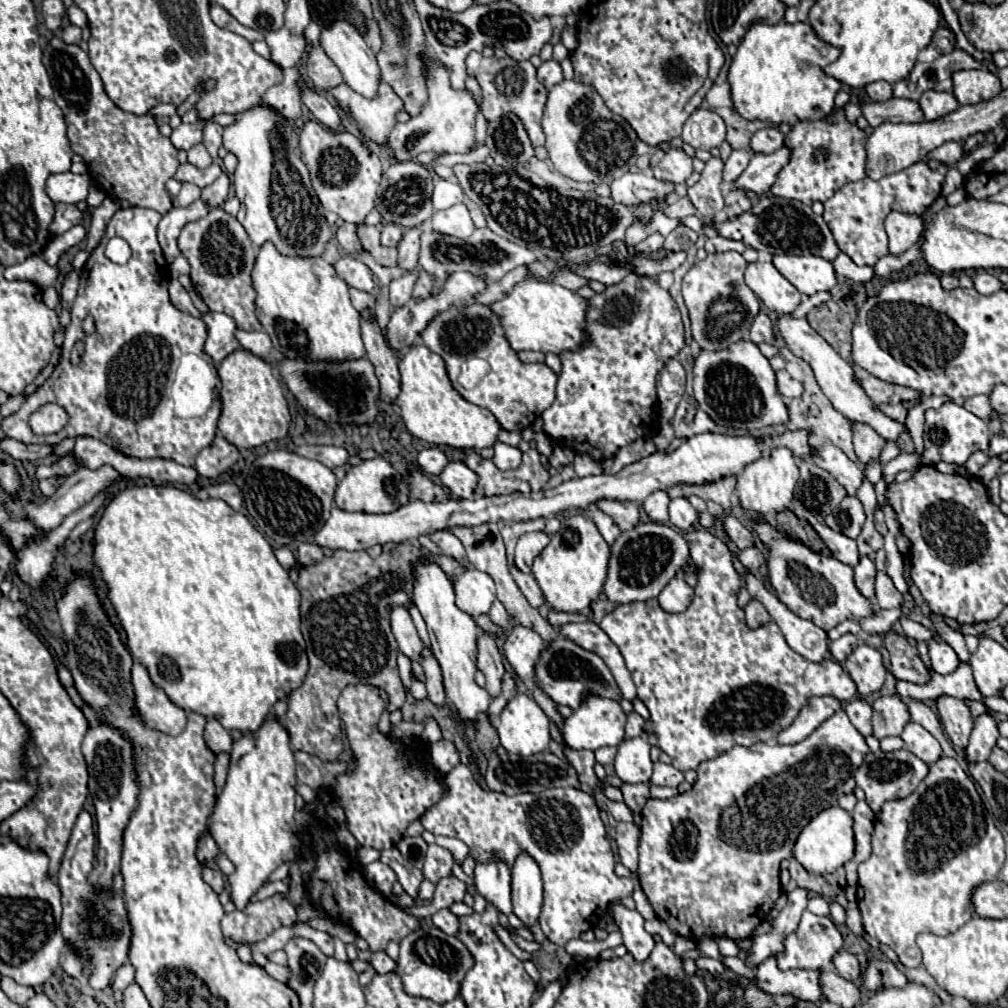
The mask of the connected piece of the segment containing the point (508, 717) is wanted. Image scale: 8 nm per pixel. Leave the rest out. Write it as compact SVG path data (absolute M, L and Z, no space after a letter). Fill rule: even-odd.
M517 693L501 711L497 731L509 753L533 755L549 747L549 725L543 709L529 695Z

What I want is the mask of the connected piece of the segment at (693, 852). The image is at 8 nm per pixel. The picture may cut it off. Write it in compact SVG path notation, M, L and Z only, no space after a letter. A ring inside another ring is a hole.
M839 709L831 719L827 719L825 723L821 723L807 739L795 743L795 745L769 745L769 743L755 743L751 747L733 747L731 751L709 759L707 763L701 763L699 769L699 779L693 783L691 791L675 795L671 799L649 799L647 805L641 811L641 839L639 839L639 869L637 869L637 877L641 883L643 893L647 895L651 907L655 909L657 917L661 921L665 921L671 931L675 935L683 935L689 939L701 939L705 935L715 937L715 935L725 935L729 939L745 939L745 937L753 937L753 929L755 925L759 925L769 911L773 909L777 897L781 895L781 883L779 883L779 863L787 857L791 857L791 849L799 837L799 833L803 831L805 823L809 819L813 819L819 811L837 805L839 797L845 793L853 793L855 791L855 779L853 773L859 769L859 765L863 763L863 757L867 755L869 747L863 739L863 735L851 725L847 713L843 709Z

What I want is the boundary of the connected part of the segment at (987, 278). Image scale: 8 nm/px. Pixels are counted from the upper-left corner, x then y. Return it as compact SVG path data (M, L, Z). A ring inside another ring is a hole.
M979 271L975 275L975 289L981 295L991 295L991 293L997 293L999 289L1003 289L1003 285L1001 285L1001 281L995 275L991 275L987 271Z

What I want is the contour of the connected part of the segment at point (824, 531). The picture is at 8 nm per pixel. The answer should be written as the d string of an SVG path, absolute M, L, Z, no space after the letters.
M817 523L815 525L815 531L819 533L819 537L823 539L823 543L833 553L835 559L839 559L841 563L847 563L851 567L857 565L859 551L857 551L857 543L853 539L845 537L843 533L837 533L837 531L829 529L825 523Z

